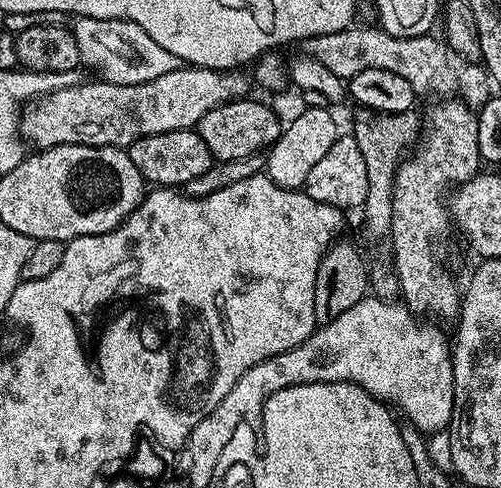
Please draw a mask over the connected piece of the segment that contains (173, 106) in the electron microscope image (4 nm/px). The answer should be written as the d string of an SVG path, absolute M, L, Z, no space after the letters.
M183 64L175 72L167 72L167 76L158 76L155 80L147 80L143 84L115 84L104 80L96 80L97 82L82 81L76 86L68 86L62 90L56 90L54 94L46 94L44 98L38 98L26 105L21 112L21 137L26 143L32 144L37 148L48 148L50 146L119 146L128 148L135 140L139 140L143 136L151 136L152 134L162 134L163 132L171 132L172 130L187 130L196 127L203 116L207 116L207 112L211 112L211 108L221 106L224 102L232 102L239 98L244 98L250 93L251 78L248 73L242 72L240 69L235 70L207 70L203 66L191 66Z

